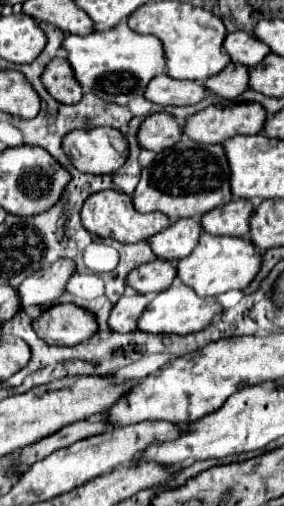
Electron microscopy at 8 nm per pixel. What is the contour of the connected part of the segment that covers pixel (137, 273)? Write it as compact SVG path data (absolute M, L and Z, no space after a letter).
M156 258L148 264L134 268L128 274L126 282L128 282L128 286L132 286L140 294L158 294L158 292L170 288L174 278L178 276L178 272L174 272L174 268L176 266L170 260Z

